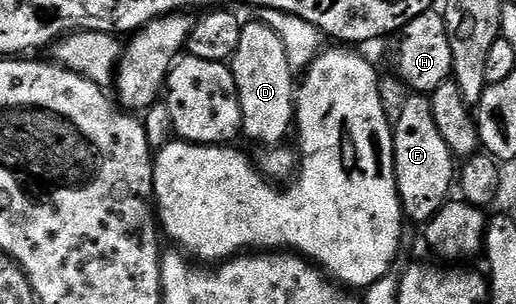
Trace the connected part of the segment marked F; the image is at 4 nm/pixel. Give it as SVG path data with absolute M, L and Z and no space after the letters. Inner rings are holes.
M410 93L409 99L395 114L393 122L393 159L397 194L401 197L401 212L406 219L428 224L450 201L449 189L455 186L455 155L447 140L439 136L435 124L435 112L431 112L431 101L426 95Z

